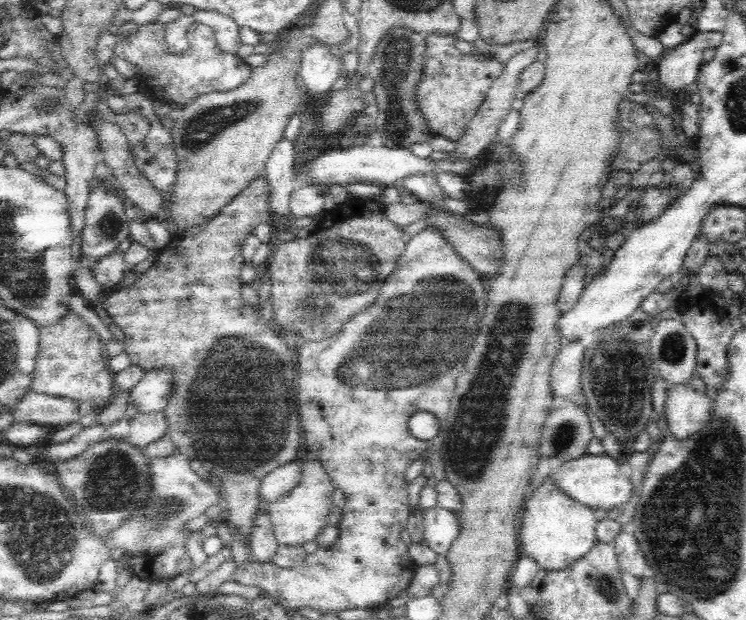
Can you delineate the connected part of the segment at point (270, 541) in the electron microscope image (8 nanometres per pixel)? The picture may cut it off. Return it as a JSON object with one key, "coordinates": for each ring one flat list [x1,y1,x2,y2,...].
{"coordinates":[[261,506,250,534,249,550,251,550,252,559,263,563,270,563,279,547,273,534,272,524,268,519,267,510]]}

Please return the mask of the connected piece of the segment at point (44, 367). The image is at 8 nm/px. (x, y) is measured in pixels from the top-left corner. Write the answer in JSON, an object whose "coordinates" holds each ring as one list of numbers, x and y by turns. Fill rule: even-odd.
{"coordinates":[[68,309,52,326,38,327,40,337,38,356,32,375,31,390,68,400,86,401,95,411,103,409,116,391,113,375,108,370,106,346,90,325]]}

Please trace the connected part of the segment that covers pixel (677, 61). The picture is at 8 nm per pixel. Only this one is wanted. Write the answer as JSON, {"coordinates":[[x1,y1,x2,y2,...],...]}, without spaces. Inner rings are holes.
{"coordinates":[[699,32,673,49,665,49,655,61,659,71,657,84,666,90,692,89,698,78,705,49,716,49,722,42,721,32]]}

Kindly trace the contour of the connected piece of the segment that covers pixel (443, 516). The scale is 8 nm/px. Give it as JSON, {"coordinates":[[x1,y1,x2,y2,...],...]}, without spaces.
{"coordinates":[[433,507,425,510,424,514,424,542,436,553,446,554,448,549,458,538,460,526,455,511]]}

